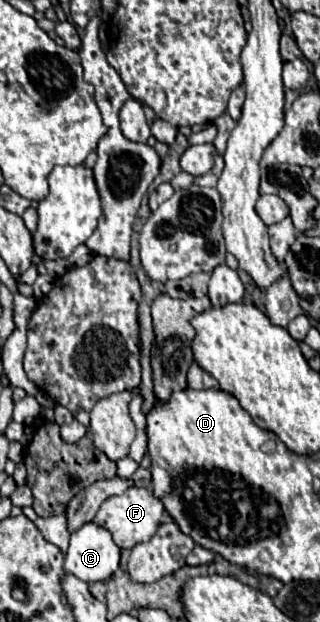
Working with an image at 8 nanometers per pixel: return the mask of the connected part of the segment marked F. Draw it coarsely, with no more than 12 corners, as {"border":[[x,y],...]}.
{"border":[[130,487],[104,501],[94,523],[120,549],[152,539],[164,505]]}

